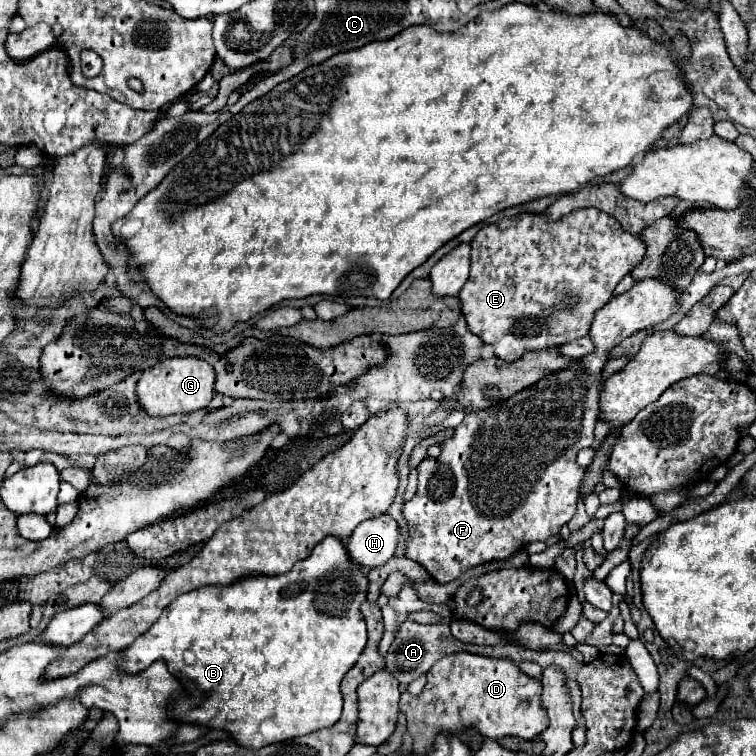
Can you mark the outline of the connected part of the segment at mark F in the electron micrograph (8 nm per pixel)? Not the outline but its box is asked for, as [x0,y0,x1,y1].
[403,279,679,583]

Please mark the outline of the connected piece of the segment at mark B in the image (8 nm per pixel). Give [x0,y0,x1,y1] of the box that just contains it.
[117,537,369,749]

